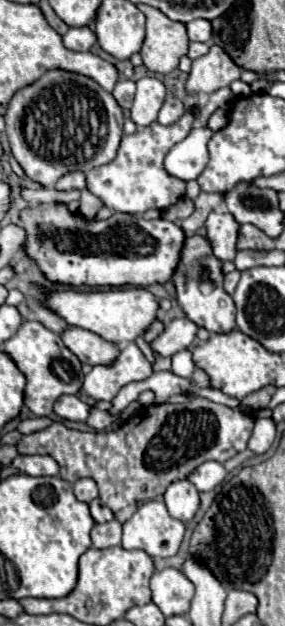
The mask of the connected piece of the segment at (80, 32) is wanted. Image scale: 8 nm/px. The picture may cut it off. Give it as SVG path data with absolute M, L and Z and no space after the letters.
M71 27L71 29L63 35L65 47L67 47L67 49L73 49L73 51L89 51L95 41L97 41L97 37L95 37L95 33L93 33L89 27L83 27L83 29Z

